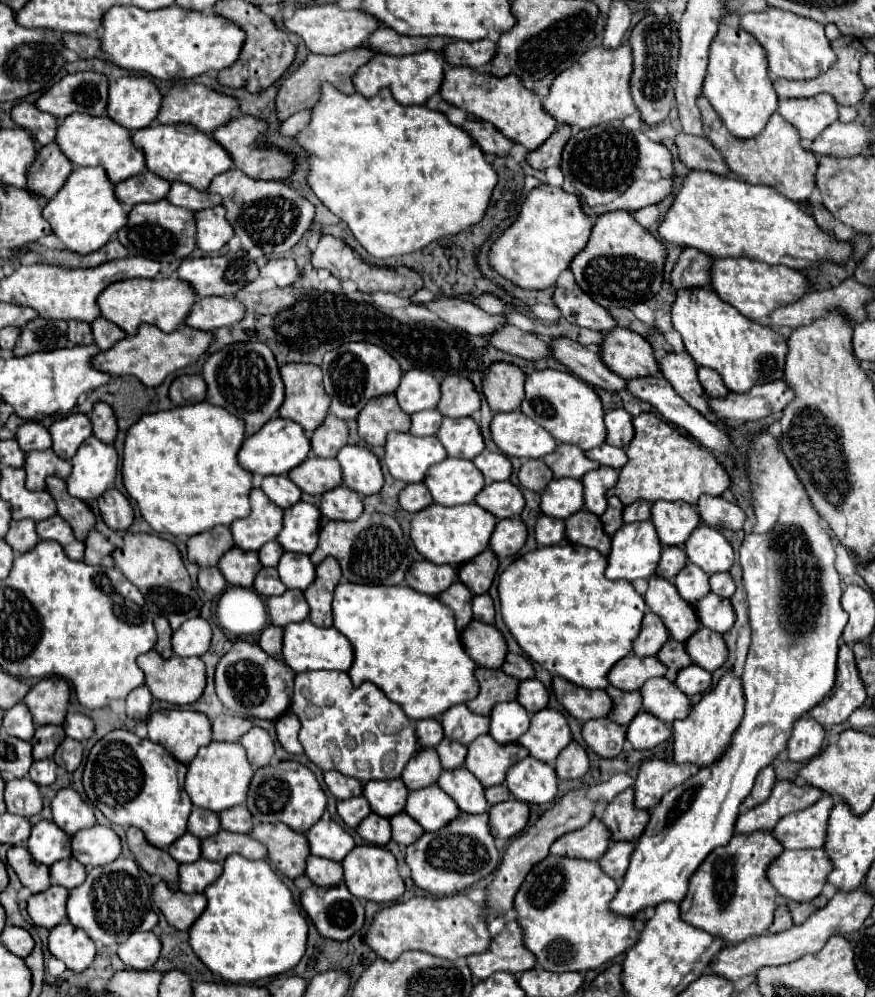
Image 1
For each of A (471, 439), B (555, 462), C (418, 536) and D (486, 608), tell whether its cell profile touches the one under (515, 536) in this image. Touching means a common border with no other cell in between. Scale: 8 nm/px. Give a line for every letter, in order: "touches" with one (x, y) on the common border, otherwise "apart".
A: apart
B: apart
C: touches (491, 533)
D: apart

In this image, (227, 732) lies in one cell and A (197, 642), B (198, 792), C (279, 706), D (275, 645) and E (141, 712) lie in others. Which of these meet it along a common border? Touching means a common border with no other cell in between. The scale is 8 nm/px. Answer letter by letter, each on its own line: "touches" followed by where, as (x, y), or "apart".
A: apart
B: touches (225, 741)
C: touches (239, 715)
D: apart
E: apart

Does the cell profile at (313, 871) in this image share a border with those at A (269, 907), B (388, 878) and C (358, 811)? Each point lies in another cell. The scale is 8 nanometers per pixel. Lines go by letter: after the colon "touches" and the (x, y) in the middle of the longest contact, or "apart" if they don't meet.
A: apart
B: touches (342, 871)
C: apart

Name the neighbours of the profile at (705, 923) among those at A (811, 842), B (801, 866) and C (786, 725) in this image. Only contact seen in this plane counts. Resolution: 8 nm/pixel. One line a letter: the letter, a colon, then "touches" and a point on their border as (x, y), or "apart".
A: touches (778, 840)
B: touches (769, 879)
C: touches (701, 863)

